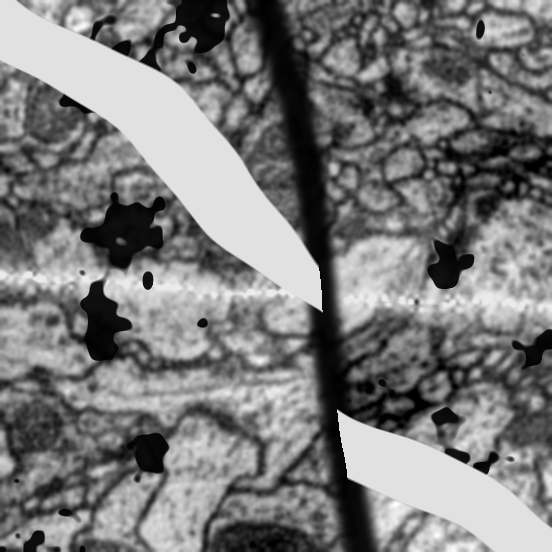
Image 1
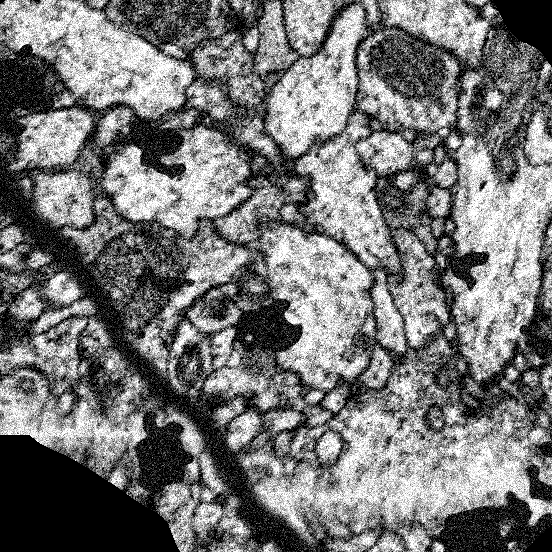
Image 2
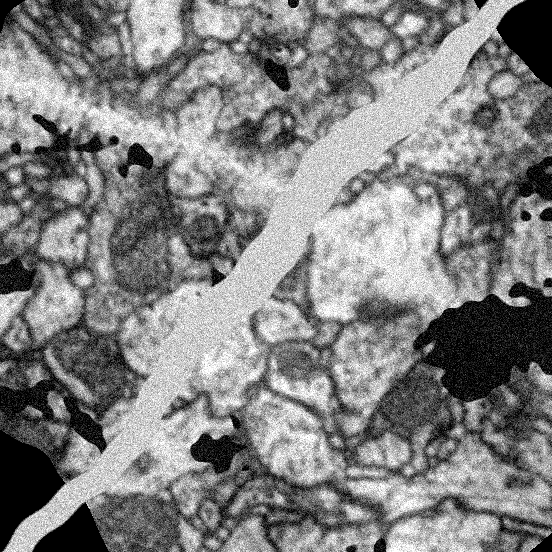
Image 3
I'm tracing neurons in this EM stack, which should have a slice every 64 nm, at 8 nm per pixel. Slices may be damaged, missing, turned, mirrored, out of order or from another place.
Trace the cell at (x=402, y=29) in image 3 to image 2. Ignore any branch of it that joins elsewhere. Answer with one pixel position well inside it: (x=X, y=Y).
(x=388, y=547)

